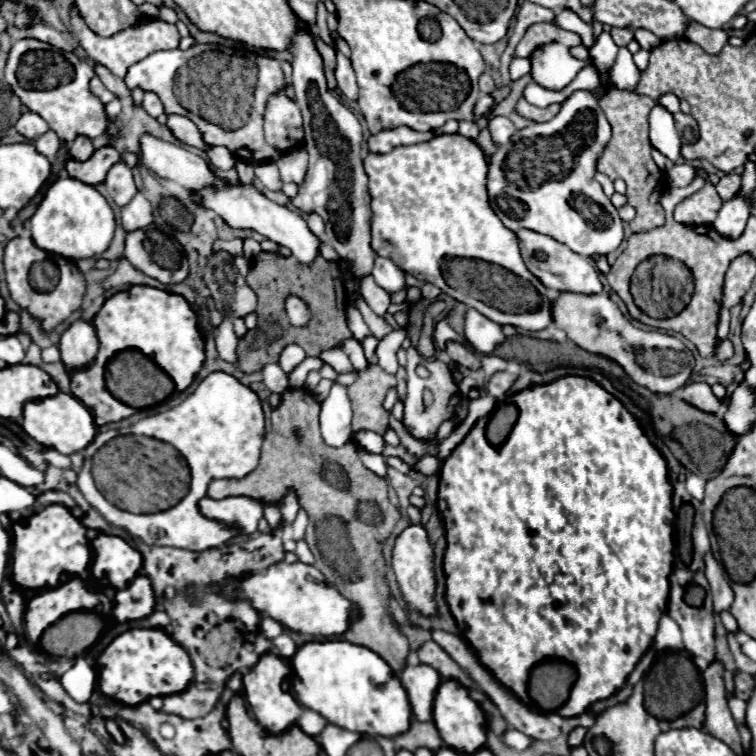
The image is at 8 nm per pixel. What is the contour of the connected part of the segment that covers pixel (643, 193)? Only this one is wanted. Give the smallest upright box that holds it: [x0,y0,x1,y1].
[598,87,665,233]

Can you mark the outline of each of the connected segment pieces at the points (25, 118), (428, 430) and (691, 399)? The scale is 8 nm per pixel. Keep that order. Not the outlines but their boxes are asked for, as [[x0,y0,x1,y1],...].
[[14,111,48,141],[402,347,460,441],[680,383,724,417]]

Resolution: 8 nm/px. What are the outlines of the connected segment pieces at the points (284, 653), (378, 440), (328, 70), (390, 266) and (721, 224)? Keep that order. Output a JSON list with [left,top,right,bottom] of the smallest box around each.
[[272,635,296,659],[355,430,384,453],[314,35,336,91],[372,257,404,293],[712,193,750,239]]

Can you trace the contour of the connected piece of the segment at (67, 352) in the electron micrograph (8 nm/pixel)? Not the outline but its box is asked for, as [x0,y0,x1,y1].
[60,321,98,371]

